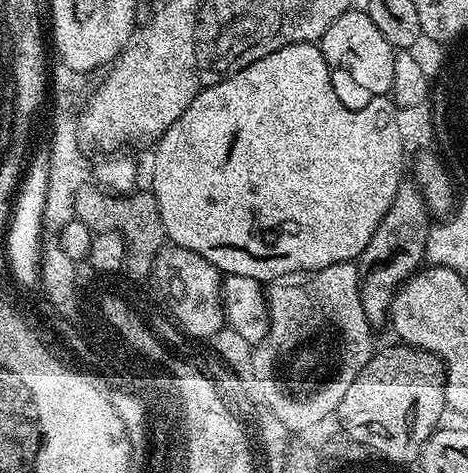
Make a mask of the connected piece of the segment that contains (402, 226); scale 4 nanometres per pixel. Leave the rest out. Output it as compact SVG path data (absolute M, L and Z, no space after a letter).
M415 180L401 181L394 195L394 203L390 203L390 211L382 215L378 231L370 235L370 243L366 243L363 255L358 258L361 272L360 298L368 321L373 325L387 320L396 290L425 264L424 252L429 224L430 210L424 202L424 192Z

